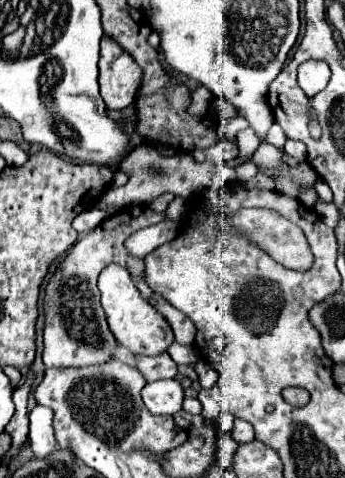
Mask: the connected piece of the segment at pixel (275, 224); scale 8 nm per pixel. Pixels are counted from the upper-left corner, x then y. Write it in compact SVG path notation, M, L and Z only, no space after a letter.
M241 209L239 213L235 213L233 223L253 243L257 243L263 251L267 251L283 267L295 269L295 271L309 271L311 269L313 253L309 249L309 243L307 243L303 231L297 225L293 225L291 221L287 221L283 215L279 215L277 211L271 211L271 209Z

